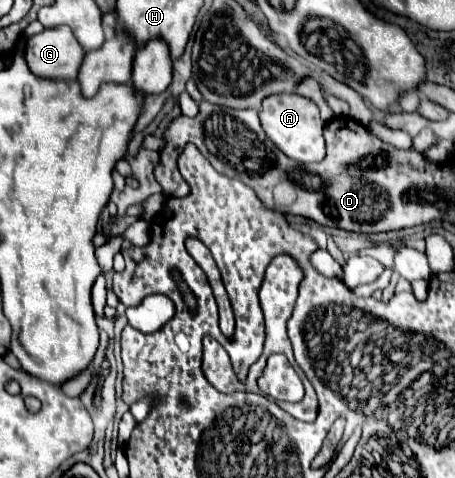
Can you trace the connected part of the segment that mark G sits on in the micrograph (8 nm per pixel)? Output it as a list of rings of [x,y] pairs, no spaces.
[[[69,27],[45,29],[29,37],[25,49],[25,61],[33,75],[69,81],[77,77],[83,61],[83,51]]]

